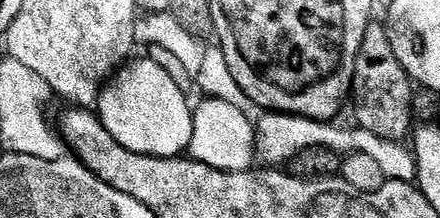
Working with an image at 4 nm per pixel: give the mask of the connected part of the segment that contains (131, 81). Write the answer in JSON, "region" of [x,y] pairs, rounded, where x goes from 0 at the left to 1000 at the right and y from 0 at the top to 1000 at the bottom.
{"region":[[[334,261],[302,266],[282,294],[252,362],[234,385],[223,459],[223,523],[232,573],[286,683],[316,711],[355,711],[364,729],[398,729],[416,716],[427,688],[434,610],[439,495],[427,482],[430,440],[395,381],[386,335],[377,335],[366,303]]]}

